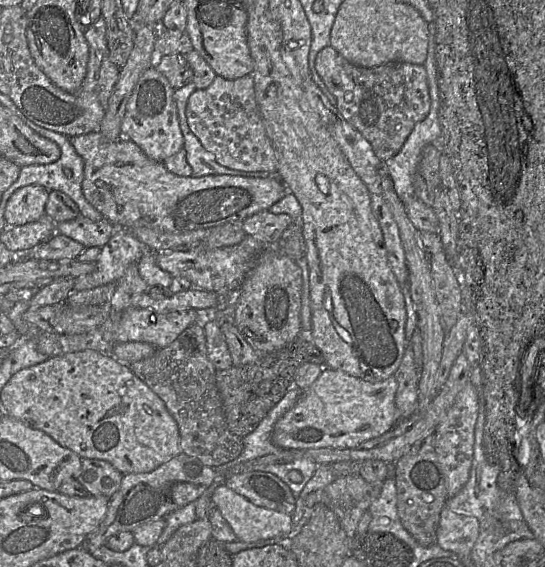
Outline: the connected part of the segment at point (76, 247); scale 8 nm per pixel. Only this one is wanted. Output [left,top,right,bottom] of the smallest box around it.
[17,233,85,261]

